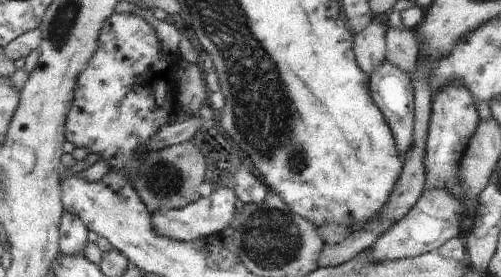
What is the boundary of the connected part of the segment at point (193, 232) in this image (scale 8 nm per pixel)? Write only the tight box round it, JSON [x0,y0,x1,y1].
[152,186,238,242]

